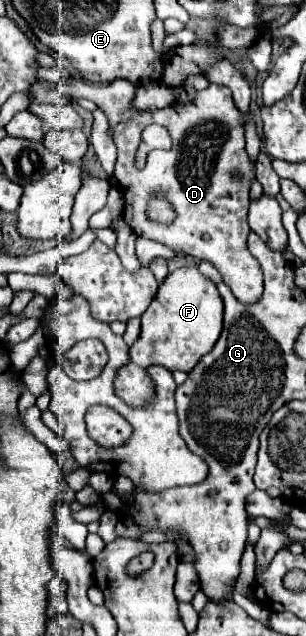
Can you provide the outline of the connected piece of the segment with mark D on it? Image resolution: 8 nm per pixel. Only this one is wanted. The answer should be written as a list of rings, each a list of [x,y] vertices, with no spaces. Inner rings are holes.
[[[74,80],[72,86],[56,84],[56,88],[62,90],[64,94],[70,94],[72,98],[88,98],[106,112],[106,116],[110,120],[110,134],[118,148],[114,174],[122,186],[122,196],[126,200],[124,216],[126,216],[126,222],[132,226],[132,230],[140,238],[156,240],[156,242],[172,248],[174,252],[182,252],[182,254],[194,256],[198,260],[208,260],[222,274],[224,284],[232,290],[232,294],[238,298],[238,302],[242,302],[242,304],[258,302],[258,298],[262,298],[262,270],[246,246],[246,238],[250,234],[247,222],[250,206],[248,193],[251,181],[256,178],[256,162],[252,162],[248,158],[246,138],[244,138],[244,128],[246,128],[250,114],[244,114],[236,108],[230,88],[226,88],[222,84],[210,84],[208,88],[198,90],[194,100],[172,102],[170,106],[166,106],[162,110],[154,110],[154,112],[142,112],[142,110],[130,108],[130,100],[134,96],[136,86],[130,86],[130,82],[122,82],[122,80],[112,82],[110,86],[94,86],[86,80]],[[150,124],[162,124],[168,130],[168,134],[172,138],[172,148],[170,150],[152,150],[146,158],[146,166],[142,170],[138,170],[134,162],[136,162],[136,152],[138,152],[138,144],[140,144],[140,134]],[[234,172],[238,172],[240,178],[234,178]],[[154,194],[162,194],[164,200],[172,204],[172,208],[176,212],[174,222],[162,224],[162,222],[150,220],[146,210],[148,210],[148,204]]]

